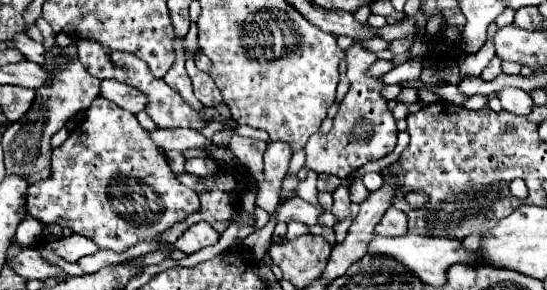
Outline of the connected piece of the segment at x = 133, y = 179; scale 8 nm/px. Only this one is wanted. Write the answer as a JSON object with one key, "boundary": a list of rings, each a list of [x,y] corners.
{"boundary":[[[96,97],[92,107],[88,107],[82,125],[70,133],[64,145],[54,149],[50,177],[28,189],[26,207],[28,215],[42,223],[70,227],[74,233],[92,239],[98,249],[124,253],[138,241],[156,241],[160,233],[164,233],[176,221],[196,213],[200,201],[190,187],[178,183],[168,167],[164,151],[160,151],[160,147],[148,139],[148,133],[140,127],[136,115],[120,109],[116,103],[104,97]]]}

